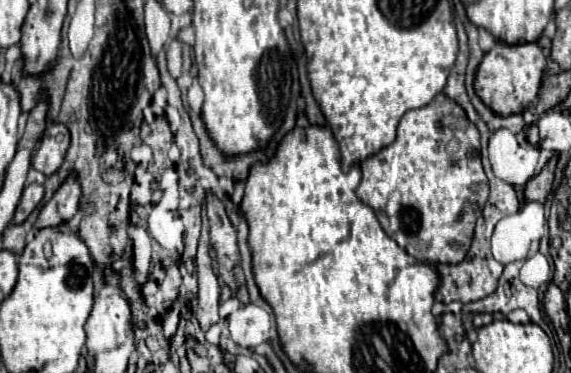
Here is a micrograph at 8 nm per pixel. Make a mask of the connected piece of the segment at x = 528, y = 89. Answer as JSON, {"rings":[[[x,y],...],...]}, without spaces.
{"rings":[[[495,40],[495,46],[485,52],[477,76],[475,76],[475,92],[477,96],[497,114],[513,114],[523,112],[533,98],[537,98],[541,80],[547,68],[547,58],[537,42],[525,44],[507,44],[503,40]]]}

